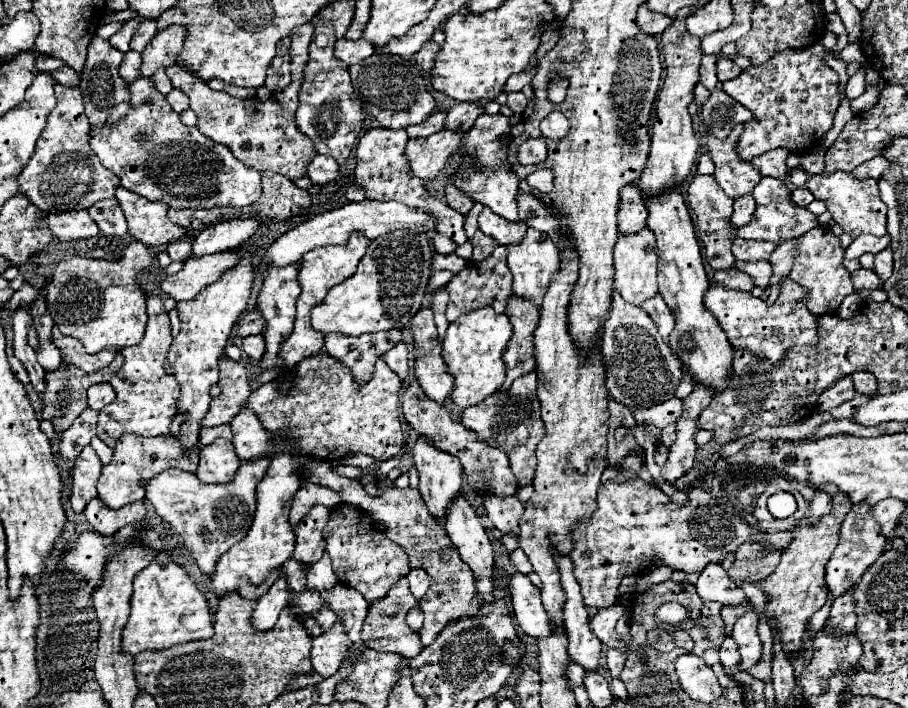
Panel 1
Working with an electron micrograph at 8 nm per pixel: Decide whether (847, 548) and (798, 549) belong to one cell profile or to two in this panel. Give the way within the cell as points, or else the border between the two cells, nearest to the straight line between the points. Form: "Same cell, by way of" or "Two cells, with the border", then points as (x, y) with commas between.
Two cells, with the border (830, 592), (825, 582), (826, 567), (830, 557), (833, 555), (834, 549), (839, 543), (841, 524), (854, 505)

